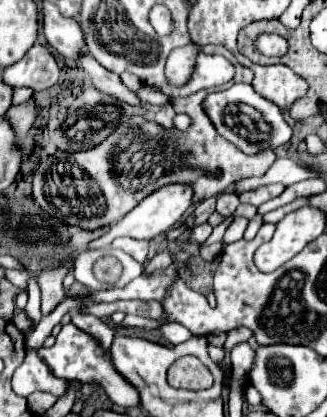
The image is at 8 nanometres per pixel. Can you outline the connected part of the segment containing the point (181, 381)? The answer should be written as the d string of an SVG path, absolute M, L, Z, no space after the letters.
M188 355L172 363L168 369L168 383L176 389L186 389L186 385L188 389L210 389L214 379L200 361L194 361L194 357Z

